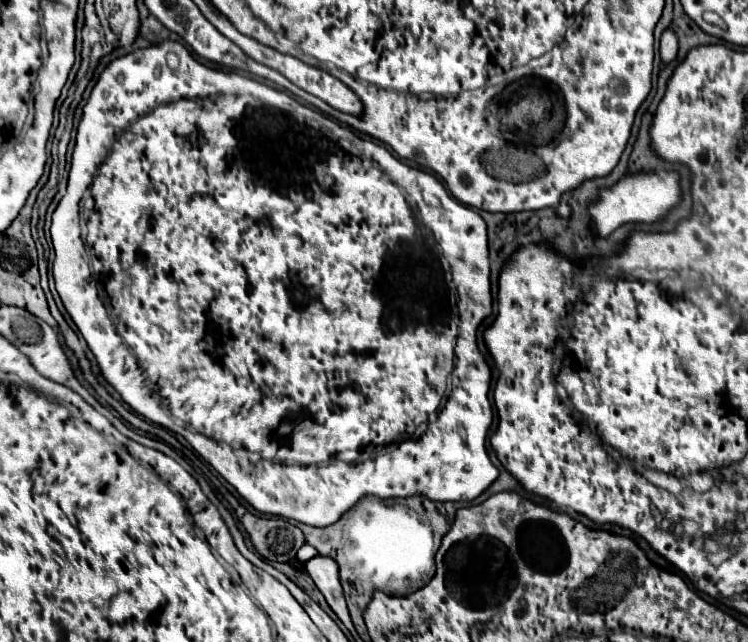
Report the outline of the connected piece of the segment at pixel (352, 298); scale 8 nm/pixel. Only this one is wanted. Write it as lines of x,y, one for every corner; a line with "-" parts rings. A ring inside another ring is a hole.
163,40
163,42
159,42
159,44
153,44
153,46
147,46
147,48
139,48
139,50
133,50
133,52
129,52
129,54
125,54
125,56
121,56
121,58
117,58
117,60
113,60
113,62
109,62
109,64
107,64
107,68
105,68
105,70
103,70
103,72
101,72
101,74
99,74
99,80
97,80
97,84
95,84
95,88
93,88
93,90
91,90
91,96
89,96
89,100
87,100
87,104
85,104
85,108
83,108
83,118
81,118
81,122
79,122
79,125
78,125
78,127
77,127
77,144
75,144
75,150
73,150
73,155
72,155
72,160
71,160
71,169
70,169
70,172
69,172
69,178
68,178
68,184
67,184
67,194
65,194
65,196
63,196
63,198
61,198
61,202
59,202
59,206
57,206
57,210
55,210
55,214
53,214
53,224
51,224
51,240
53,240
53,248
55,248
55,262
53,262
53,278
55,278
55,286
57,286
57,292
59,292
59,296
61,296
61,300
63,300
63,306
65,306
65,310
67,310
67,312
69,312
69,316
71,316
71,320
73,320
73,322
75,322
75,326
77,326
77,328
79,328
79,332
81,332
81,334
83,334
83,338
85,338
85,342
87,342
87,346
89,346
89,348
91,348
91,352
93,352
93,354
95,354
95,358
97,358
97,364
99,364
99,368
101,368
101,374
103,374
103,376
105,376
105,380
107,380
107,382
109,382
109,384
111,384
111,386
113,386
113,388
115,388
115,390
117,390
117,392
119,392
119,394
121,394
121,398
123,398
123,400
125,400
125,402
127,402
127,404
129,404
129,406
131,406
131,408
133,408
133,410
135,410
135,412
139,412
139,414
141,414
141,416
145,416
145,418
149,418
149,420
153,420
153,422
155,422
155,424
161,424
161,426
165,426
165,428
169,428
169,430
173,430
173,432
177,432
177,434
181,434
181,436
183,436
183,438
185,438
185,440
187,440
187,442
189,442
189,444
191,444
191,446
193,446
193,450
195,450
195,452
196,452
196,453
197,453
197,454
199,454
199,456
203,456
203,458
205,458
205,460
207,460
207,462
209,462
209,464
211,464
211,466
213,466
213,468
215,468
215,470
217,470
217,472
219,472
219,474
221,474
221,476
222,476
222,477
223,477
223,478
224,478
224,479
225,479
225,480
226,480
226,481
227,481
227,482
229,482
229,484
231,484
231,486
233,486
233,488
235,488
235,490
237,490
237,492
239,492
239,494
241,494
241,496
243,496
243,498
245,498
245,500
247,500
247,502
249,502
249,504
251,504
251,506
253,506
253,508
255,508
255,510
257,510
257,512
261,512
261,514
273,514
273,516
283,516
283,518
291,518
291,520
299,520
299,522
303,522
303,524
309,524
309,526
331,526
331,524
335,524
335,522
337,522
337,520
339,520
339,518
341,518
341,516
343,516
343,514
345,514
345,512
347,512
347,510
349,510
349,508
351,508
351,506
353,506
353,504
357,504
357,500
359,500
359,498
361,498
361,496
367,496
367,494
373,494
373,496
379,496
379,498
407,498
407,496
415,496
415,494
423,494
423,496
427,496
427,498
431,498
431,500
435,500
435,502
471,502
471,500
475,500
475,498
477,498
477,496
481,496
481,494
483,494
483,492
485,492
485,490
487,490
487,488
489,488
489,486
491,486
491,484
493,484
493,482
495,482
495,480
497,480
497,476
499,476
499,470
497,470
497,468
495,468
495,466
493,466
493,462
491,462
491,460
489,460
489,456
487,456
487,448
485,448
485,438
487,438
487,430
489,430
489,426
491,426
491,420
493,420
493,412
491,412
491,404
489,404
489,384
491,384
491,368
489,368
489,364
487,364
487,362
485,362
485,358
483,358
483,356
481,356
481,352
479,352
479,348
477,348
477,328
479,328
479,324
481,324
481,322
483,322
483,320
485,320
485,318
487,318
487,316
489,316
489,314
491,314
491,308
493,308
493,298
491,298
491,282
489,282
489,248
487,248
487,226
485,226
485,220
483,220
483,218
481,218
481,216
479,216
479,214
477,214
477,212
475,212
475,210
473,210
473,208
469,208
469,206
465,206
465,204
461,204
461,206
455,206
455,202
453,202
453,200
451,200
451,196
449,196
449,192
447,192
447,190
443,190
443,188
445,188
445,186
443,186
443,184
441,184
441,182
439,182
439,180
437,180
437,178
435,178
435,176
431,176
431,174
429,174
429,173
427,173
427,172
423,172
423,170
421,170
421,169
419,169
419,168
415,168
415,167
411,167
411,166
409,166
409,165
408,165
408,164
407,164
407,163
406,163
406,162
405,162
405,161
403,161
403,160
401,160
401,159
400,159
400,160
399,160
399,159
398,159
398,158
397,158
397,157
395,157
395,156
394,156
394,155
393,155
393,154
391,154
391,152
389,152
389,150
387,150
387,148
385,148
385,146
382,146
382,145
381,145
381,144
375,144
375,142
371,142
371,140
361,140
361,138
359,138
359,136
355,136
355,134
353,134
353,130
351,130
351,128
348,128
348,127
347,127
347,126
344,126
344,127
343,127
343,126
342,126
342,125
341,125
341,124
339,124
339,123
338,123
338,122
335,122
335,121
334,121
334,120
332,120
332,119
331,119
331,118
327,118
327,116
325,116
325,114
321,114
321,112
317,112
317,110
313,110
313,108
307,108
307,106
303,106
303,104
301,104
301,102
297,102
297,100
293,100
293,98
291,98
291,96
289,96
289,94
288,94
288,93
286,93
286,94
285,94
285,93
286,93
286,92
279,92
279,90
273,90
273,88
272,88
272,87
269,87
269,86
267,86
267,85
266,85
266,84
264,84
264,83
262,83
262,82
258,82
258,81
256,81
256,80
254,80
254,79
251,79
251,78
247,78
247,77
244,77
244,76
242,76
242,75
240,75
240,74
238,74
238,73
236,73
236,72
227,72
227,71
225,71
225,70
215,70
215,68
209,68
209,66
205,66
205,64
201,64
201,62
199,62
199,60
195,60
195,56
193,56
193,54
191,54
191,52
189,52
189,50
187,50
187,48
185,48
185,46
183,46
183,44
181,44
181,42
173,42
173,40
-
451,274
452,274
452,280
453,280
453,282
455,282
455,286
457,286
457,292
455,292
455,286
453,286
453,282
439,282
439,278
451,278
-
449,374
451,374
451,376
453,376
453,380
451,380
451,382
453,382
453,384
451,384
451,394
449,394
449,400
447,400
447,404
445,404
445,408
443,408
443,410
441,410
441,412
439,412
439,416
437,416
437,420
435,420
435,422
429,422
429,414
431,414
431,412
435,412
435,410
437,410
437,408
439,408
439,402
441,402
441,398
443,398
443,392
445,392
445,388
447,388
447,376
449,376

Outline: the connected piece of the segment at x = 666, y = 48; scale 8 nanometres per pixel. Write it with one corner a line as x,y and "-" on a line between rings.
665,30
663,38
661,38
661,60
667,64
667,62
673,62
675,56
677,56
677,38
671,30

